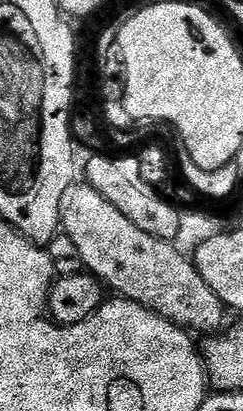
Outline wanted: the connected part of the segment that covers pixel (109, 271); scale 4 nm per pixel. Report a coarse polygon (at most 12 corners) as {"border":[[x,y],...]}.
{"border":[[87,183],[60,208],[85,270],[185,330],[225,328],[191,256]]}

